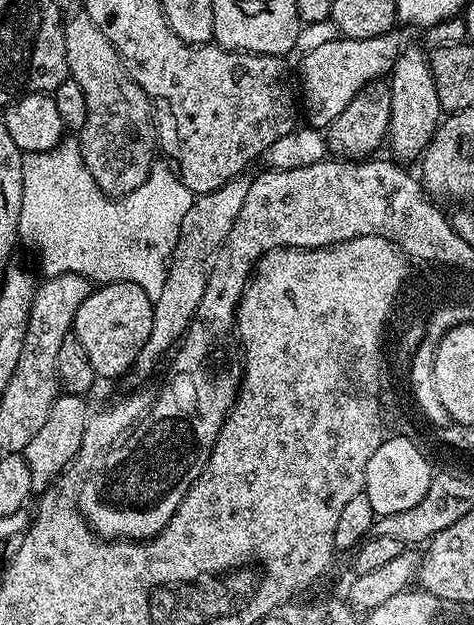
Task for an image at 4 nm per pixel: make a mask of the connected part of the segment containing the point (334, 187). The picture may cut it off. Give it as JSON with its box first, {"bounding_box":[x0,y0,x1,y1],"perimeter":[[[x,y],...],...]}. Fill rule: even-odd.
{"bounding_box":[76,160,454,540],"perimeter":[[[323,160],[318,163],[309,164],[308,167],[302,167],[302,168],[292,168],[291,171],[280,171],[280,170],[274,170],[274,169],[263,169],[263,174],[259,176],[257,179],[256,177],[251,181],[250,187],[248,188],[248,196],[244,196],[244,204],[240,208],[240,216],[236,216],[236,224],[232,224],[232,232],[228,232],[228,236],[225,240],[222,242],[222,246],[219,248],[217,254],[214,256],[214,261],[208,271],[208,277],[206,279],[206,287],[204,288],[204,296],[200,300],[200,308],[194,313],[193,320],[190,321],[190,327],[186,330],[186,333],[184,337],[181,339],[180,345],[173,351],[172,359],[174,358],[174,363],[170,366],[170,375],[166,378],[166,383],[162,386],[162,391],[158,394],[158,399],[151,401],[149,403],[148,409],[145,414],[143,414],[142,418],[139,420],[138,423],[134,425],[133,430],[130,431],[129,434],[126,435],[125,438],[121,439],[111,449],[110,453],[105,455],[104,461],[93,471],[95,472],[94,475],[91,476],[90,479],[87,480],[86,483],[83,484],[82,487],[79,488],[79,490],[76,490],[76,505],[78,507],[79,514],[82,515],[83,518],[86,520],[87,526],[90,527],[91,530],[94,531],[95,534],[98,535],[99,538],[105,538],[107,540],[149,540],[154,537],[155,534],[159,534],[162,529],[166,527],[168,524],[168,520],[172,520],[172,516],[176,511],[178,510],[178,505],[184,500],[184,496],[188,491],[190,491],[190,485],[195,482],[200,475],[202,475],[202,471],[206,468],[206,461],[210,459],[210,453],[212,452],[212,448],[216,444],[216,440],[218,439],[218,433],[220,432],[220,428],[224,424],[224,420],[226,419],[226,415],[229,414],[232,407],[234,407],[234,399],[238,396],[238,387],[240,385],[240,370],[239,367],[236,365],[233,366],[232,363],[229,362],[228,359],[226,359],[226,345],[229,344],[230,338],[232,342],[232,335],[235,333],[236,330],[236,319],[238,317],[238,302],[242,298],[242,291],[246,289],[246,283],[250,280],[250,275],[254,269],[255,266],[258,264],[259,258],[262,257],[262,255],[267,254],[270,250],[281,250],[283,248],[293,248],[295,250],[315,250],[316,248],[320,248],[321,246],[334,246],[337,244],[337,242],[347,242],[348,240],[352,240],[353,238],[359,238],[360,236],[364,236],[365,234],[370,234],[373,231],[381,231],[382,234],[387,235],[393,235],[393,238],[397,238],[400,242],[406,243],[406,246],[410,246],[410,248],[418,248],[420,244],[418,242],[434,242],[434,256],[440,256],[440,258],[446,258],[444,254],[438,254],[436,250],[440,248],[438,244],[436,244],[436,240],[434,238],[450,238],[450,234],[454,229],[452,228],[452,224],[450,223],[449,217],[444,213],[441,214],[440,211],[437,210],[435,203],[431,201],[431,199],[428,197],[425,190],[422,189],[421,181],[417,177],[414,178],[412,175],[409,174],[406,170],[401,170],[399,163],[394,160],[389,160],[390,162],[370,162],[374,160],[338,160],[342,162],[330,162],[331,160]]]}

